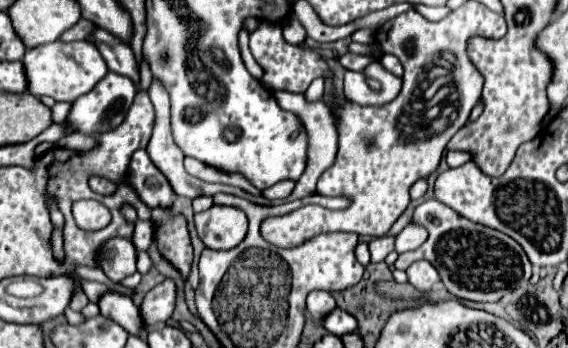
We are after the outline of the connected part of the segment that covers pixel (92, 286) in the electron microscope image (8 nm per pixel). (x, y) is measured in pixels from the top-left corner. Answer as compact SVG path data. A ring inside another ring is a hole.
M86 279L86 283L82 283L82 289L84 289L86 297L96 303L96 297L98 297L100 293L104 293L104 289L108 289L108 287L106 287L104 283L100 283L100 281L90 281L90 279Z

